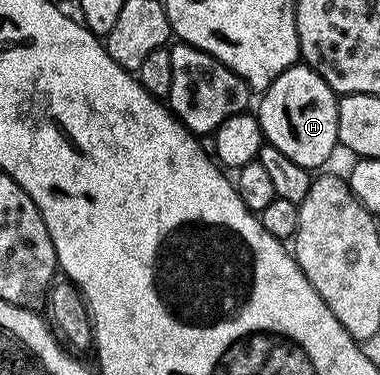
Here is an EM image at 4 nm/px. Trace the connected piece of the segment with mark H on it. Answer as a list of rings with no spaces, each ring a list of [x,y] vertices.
[[[303,62],[290,66],[281,76],[277,76],[277,80],[273,80],[268,90],[262,91],[260,98],[263,99],[259,102],[257,117],[264,139],[270,145],[285,152],[285,156],[289,156],[293,164],[301,164],[309,171],[314,171],[315,166],[323,166],[330,160],[331,153],[339,146],[339,98],[335,90],[329,88],[329,84],[326,84],[311,66]]]

